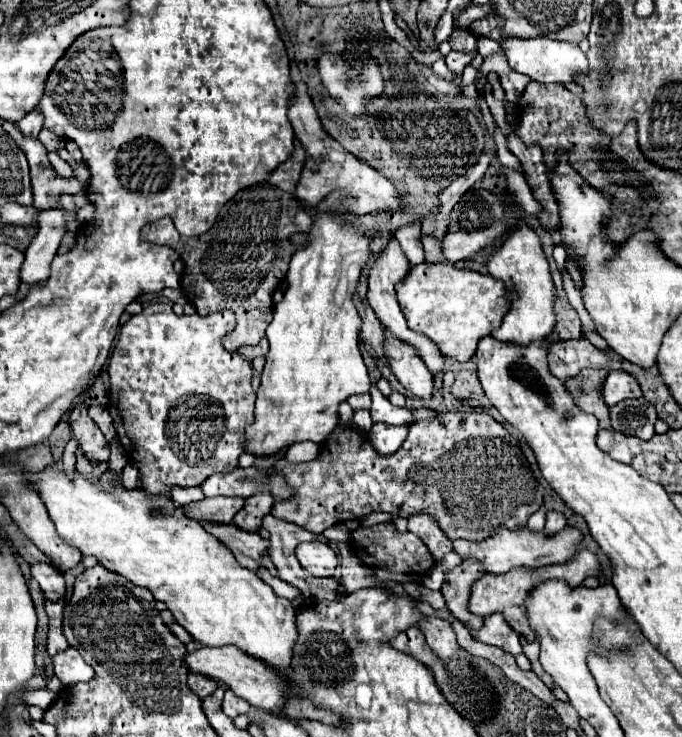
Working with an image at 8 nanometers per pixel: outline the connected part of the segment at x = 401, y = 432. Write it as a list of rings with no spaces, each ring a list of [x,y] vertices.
[[[374,423],[370,429],[370,441],[374,449],[382,455],[392,455],[404,443],[408,435],[408,425],[388,425],[388,423]]]

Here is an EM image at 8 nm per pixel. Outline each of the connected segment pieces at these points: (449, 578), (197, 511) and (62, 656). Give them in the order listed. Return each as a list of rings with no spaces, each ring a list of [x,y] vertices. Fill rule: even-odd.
[[[468,557],[456,569],[452,569],[446,575],[446,581],[442,585],[442,595],[446,599],[446,607],[452,611],[452,615],[458,621],[462,621],[464,625],[468,625],[470,631],[478,631],[484,625],[484,617],[474,615],[468,609],[472,585],[482,575],[486,575],[486,571],[482,567],[482,561],[476,561],[474,557]]]
[[[214,497],[202,499],[198,503],[186,505],[186,515],[196,521],[214,521],[214,523],[230,523],[238,509],[244,505],[244,497]]]
[[[72,647],[60,651],[54,657],[54,673],[62,681],[62,685],[76,685],[80,681],[94,679],[94,669]]]

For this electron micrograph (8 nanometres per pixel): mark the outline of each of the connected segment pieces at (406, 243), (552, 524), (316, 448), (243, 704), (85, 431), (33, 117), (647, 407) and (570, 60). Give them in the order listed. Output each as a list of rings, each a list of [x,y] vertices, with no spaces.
[[[418,221],[412,223],[412,225],[400,227],[394,233],[394,237],[400,243],[410,265],[418,265],[418,263],[424,261],[424,249],[422,249],[422,241],[420,241],[420,223]]]
[[[548,511],[544,533],[546,533],[546,535],[554,535],[554,533],[562,531],[564,527],[566,527],[566,519],[564,519],[564,515],[562,515],[562,513],[556,513],[556,511]]]
[[[304,441],[304,443],[292,443],[286,451],[286,459],[292,463],[302,463],[302,461],[312,461],[320,453],[320,445]]]
[[[226,689],[226,695],[224,695],[224,701],[222,701],[222,711],[228,715],[228,717],[236,717],[236,715],[244,715],[246,711],[250,709],[250,703],[248,701],[242,701],[240,697],[236,697],[232,693],[232,689]]]
[[[80,405],[70,413],[70,425],[74,429],[74,437],[80,441],[80,449],[86,453],[88,459],[108,461],[110,457],[108,441],[104,439],[100,427],[90,419],[86,405]]]
[[[34,109],[32,113],[28,113],[20,123],[18,123],[18,129],[26,135],[26,137],[38,137],[40,129],[42,129],[42,115],[38,113],[38,109]]]
[[[644,397],[640,399],[624,399],[610,409],[610,423],[612,429],[624,435],[632,435],[638,439],[652,439],[654,437],[654,423],[658,413],[650,401]]]
[[[538,37],[538,39],[510,39],[506,43],[500,43],[506,51],[506,59],[508,65],[518,71],[528,75],[530,79],[538,81],[538,83],[574,83],[574,79],[578,75],[588,73],[588,61],[586,55],[578,49],[578,45],[574,43],[566,43],[566,41],[550,41],[546,37]]]

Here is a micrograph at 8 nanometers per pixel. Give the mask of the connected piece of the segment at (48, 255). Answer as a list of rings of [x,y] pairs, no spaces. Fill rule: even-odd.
[[[66,209],[42,211],[38,219],[38,235],[26,249],[26,259],[22,265],[22,281],[38,283],[46,281],[50,275],[50,261],[56,255],[56,249],[66,235],[68,215],[74,215]]]

